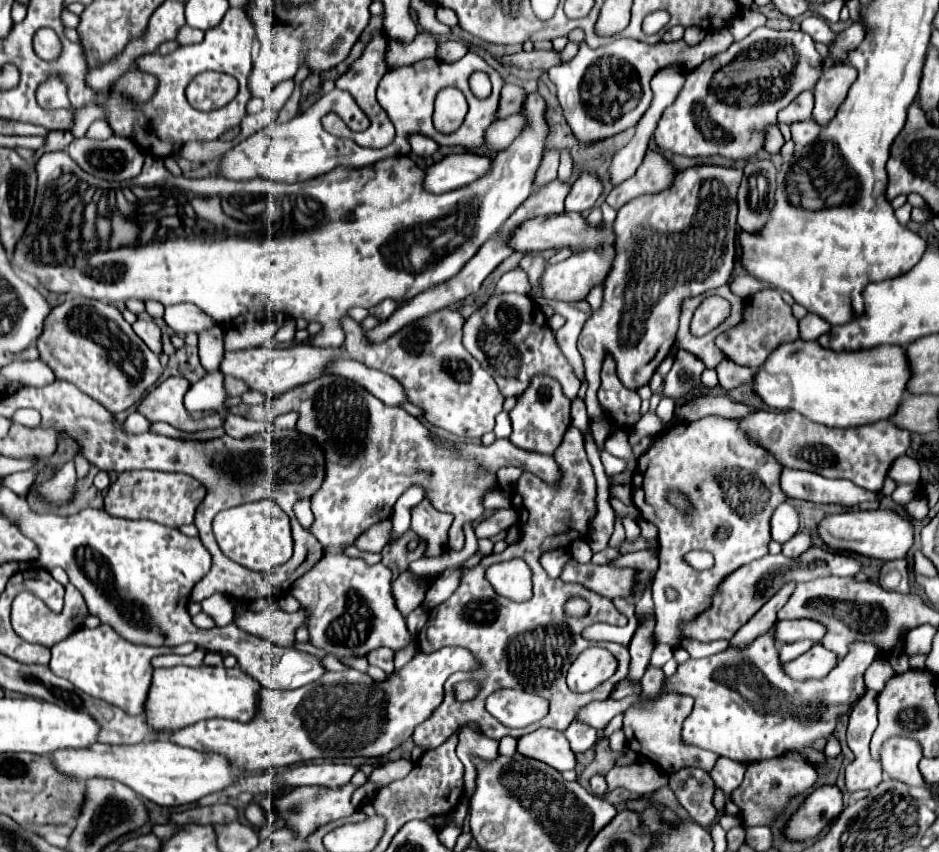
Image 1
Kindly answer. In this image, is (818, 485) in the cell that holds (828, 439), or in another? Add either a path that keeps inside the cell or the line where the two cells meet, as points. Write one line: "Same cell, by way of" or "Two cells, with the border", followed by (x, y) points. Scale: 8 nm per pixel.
Two cells, with the border (783, 467), (809, 470), (821, 474), (824, 478), (841, 479), (844, 482), (850, 480), (850, 482), (864, 490), (880, 493)

